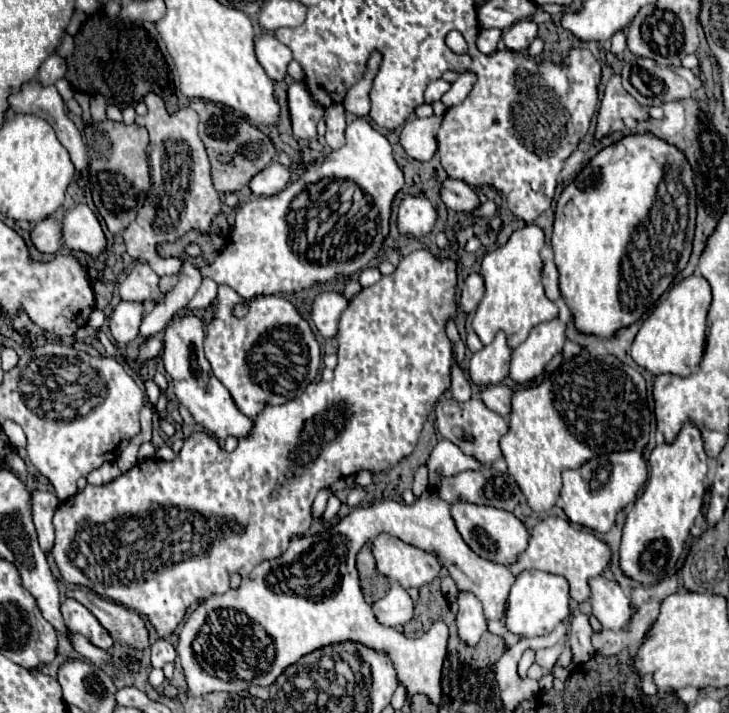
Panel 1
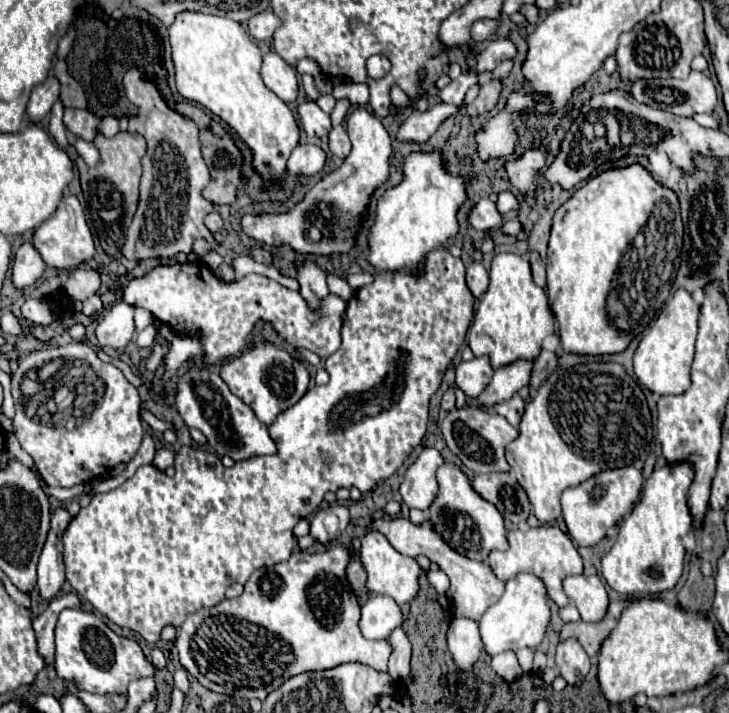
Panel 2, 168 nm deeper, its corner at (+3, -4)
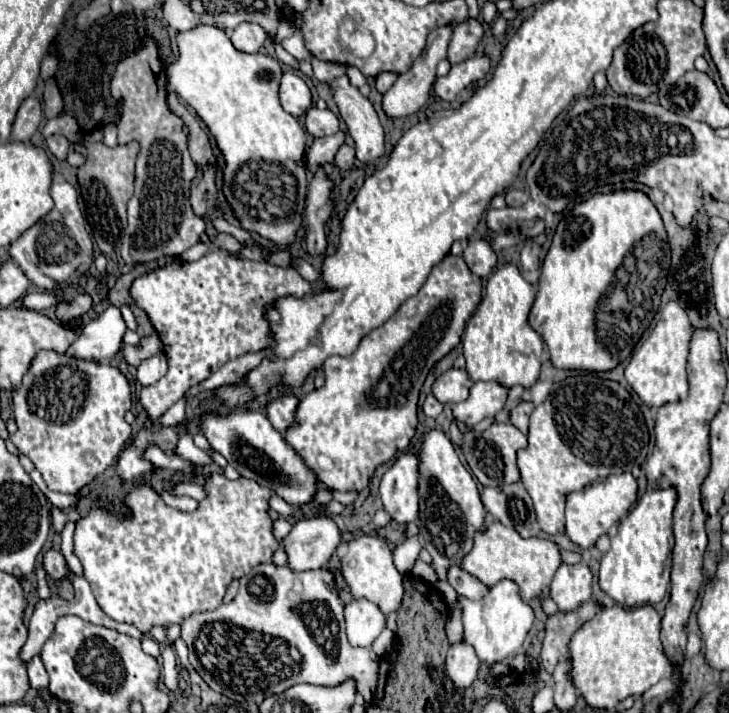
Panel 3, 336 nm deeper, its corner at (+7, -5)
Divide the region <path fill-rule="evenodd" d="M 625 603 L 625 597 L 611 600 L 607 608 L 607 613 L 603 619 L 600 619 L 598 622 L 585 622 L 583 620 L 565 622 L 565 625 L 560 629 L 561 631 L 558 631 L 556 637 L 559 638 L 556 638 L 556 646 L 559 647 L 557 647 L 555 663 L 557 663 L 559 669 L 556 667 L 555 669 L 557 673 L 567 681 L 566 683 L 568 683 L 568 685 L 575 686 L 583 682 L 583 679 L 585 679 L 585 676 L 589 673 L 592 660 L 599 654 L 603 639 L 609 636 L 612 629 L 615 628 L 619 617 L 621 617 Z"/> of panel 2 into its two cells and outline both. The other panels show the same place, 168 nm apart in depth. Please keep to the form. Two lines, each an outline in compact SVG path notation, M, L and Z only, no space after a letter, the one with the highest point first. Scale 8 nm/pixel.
M625 597L611 600L607 613L598 622L585 622L583 620L565 622L565 625L560 629L561 631L556 634L556 637L559 637L556 638L556 641L564 642L575 638L589 655L589 658L595 659L599 654L603 639L609 636L621 617L625 603Z
M575 638L564 642L557 642L557 657L555 657L555 667L557 673L567 681L568 685L579 685L589 673L592 658L589 658L586 651L581 647Z

